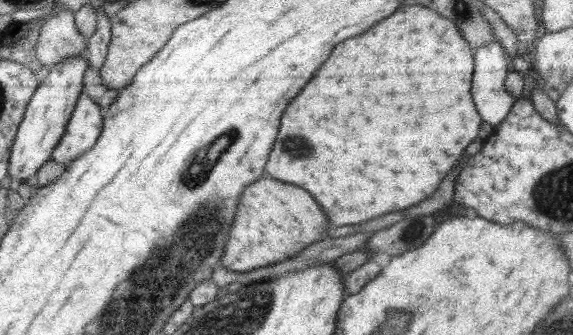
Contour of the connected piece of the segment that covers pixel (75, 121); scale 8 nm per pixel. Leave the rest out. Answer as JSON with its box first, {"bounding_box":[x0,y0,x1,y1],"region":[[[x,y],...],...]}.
{"bounding_box":[51,95,103,166],"region":[[[79,95],[66,130],[53,148],[51,161],[67,166],[92,149],[102,132],[103,116],[99,109],[89,95]]]}

